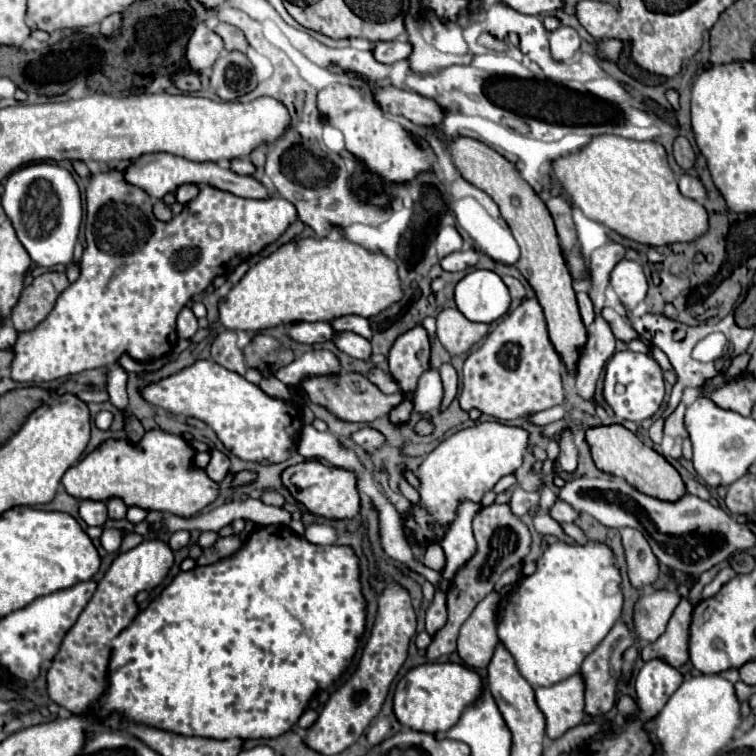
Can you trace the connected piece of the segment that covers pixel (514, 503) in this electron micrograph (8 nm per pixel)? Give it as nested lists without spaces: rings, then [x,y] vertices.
[[[515,488],[509,506],[511,506],[511,512],[513,512],[515,516],[523,516],[523,514],[527,514],[537,502],[539,502],[539,494],[537,494],[537,492],[525,492],[525,490],[521,490],[521,488]]]

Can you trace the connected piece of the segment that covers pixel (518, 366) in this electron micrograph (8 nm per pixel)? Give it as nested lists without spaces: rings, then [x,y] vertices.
[[[537,298],[523,300],[513,312],[508,312],[497,324],[493,332],[487,334],[481,348],[471,352],[463,364],[463,392],[459,396],[459,406],[469,412],[477,408],[481,414],[495,420],[513,420],[531,412],[539,412],[557,404],[563,404],[563,386],[561,386],[561,356],[553,348],[547,332],[547,322],[541,304]]]

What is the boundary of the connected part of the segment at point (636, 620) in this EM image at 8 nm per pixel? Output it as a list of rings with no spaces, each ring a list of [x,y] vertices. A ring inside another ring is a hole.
[[[653,590],[643,594],[633,606],[633,624],[637,636],[645,642],[655,642],[665,632],[665,626],[679,602],[681,596],[669,590]]]

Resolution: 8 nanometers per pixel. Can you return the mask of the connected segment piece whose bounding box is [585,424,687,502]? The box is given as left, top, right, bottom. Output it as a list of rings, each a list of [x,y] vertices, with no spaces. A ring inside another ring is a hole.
[[[613,424],[613,426],[591,428],[585,432],[585,436],[587,436],[587,442],[591,444],[595,466],[611,474],[613,478],[623,478],[639,492],[665,500],[665,502],[677,502],[687,494],[681,474],[659,452],[645,446],[633,432],[625,430],[623,426]]]

